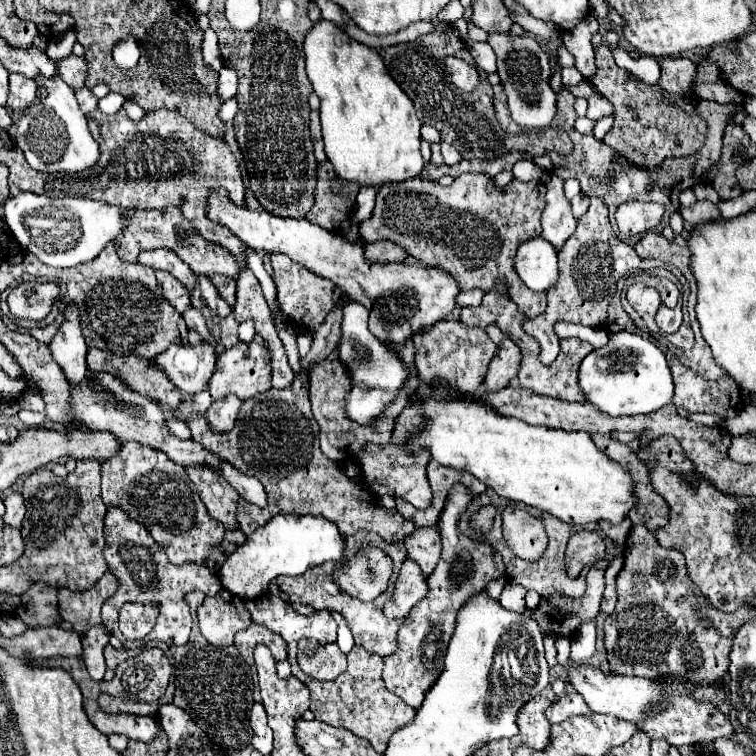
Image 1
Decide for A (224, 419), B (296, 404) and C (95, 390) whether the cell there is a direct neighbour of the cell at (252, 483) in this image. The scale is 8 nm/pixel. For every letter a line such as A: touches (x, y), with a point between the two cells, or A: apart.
A: apart
B: touches (257, 478)
C: touches (221, 469)

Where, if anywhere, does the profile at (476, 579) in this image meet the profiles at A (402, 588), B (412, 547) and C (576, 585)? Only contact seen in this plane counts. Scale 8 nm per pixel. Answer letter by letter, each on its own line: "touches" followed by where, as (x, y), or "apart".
A: touches (419, 600)
B: touches (440, 551)
C: touches (501, 558)

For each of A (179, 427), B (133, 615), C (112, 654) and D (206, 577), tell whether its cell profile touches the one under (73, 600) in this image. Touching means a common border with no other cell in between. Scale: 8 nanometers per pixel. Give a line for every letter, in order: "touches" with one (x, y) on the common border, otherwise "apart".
A: apart
B: apart
C: apart
D: touches (111, 595)

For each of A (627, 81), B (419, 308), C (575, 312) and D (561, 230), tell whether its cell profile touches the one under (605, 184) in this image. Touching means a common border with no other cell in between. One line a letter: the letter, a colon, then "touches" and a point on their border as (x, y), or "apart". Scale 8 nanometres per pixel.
A: touches (667, 157)
B: apart
C: touches (601, 200)
D: touches (557, 176)

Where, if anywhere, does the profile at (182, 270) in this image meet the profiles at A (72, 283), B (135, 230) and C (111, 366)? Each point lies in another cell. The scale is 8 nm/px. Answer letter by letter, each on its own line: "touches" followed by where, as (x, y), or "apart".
A: touches (146, 265)
B: touches (169, 250)
C: apart

